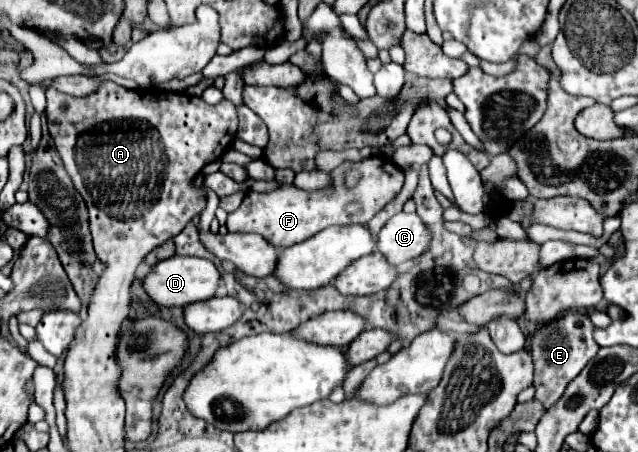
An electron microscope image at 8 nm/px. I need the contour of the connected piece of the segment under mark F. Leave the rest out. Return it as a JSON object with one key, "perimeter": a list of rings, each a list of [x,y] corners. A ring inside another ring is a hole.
{"perimeter":[[[370,156],[360,162],[344,162],[336,170],[332,170],[334,184],[328,190],[306,192],[296,186],[284,184],[276,192],[258,194],[248,192],[240,204],[240,208],[228,214],[228,230],[230,232],[254,232],[260,234],[266,242],[276,248],[292,246],[296,242],[304,242],[312,234],[328,228],[328,226],[346,226],[346,224],[366,224],[376,212],[380,212],[400,190],[404,184],[404,172],[384,156]],[[358,170],[360,180],[356,186],[346,188],[346,172]]]}

